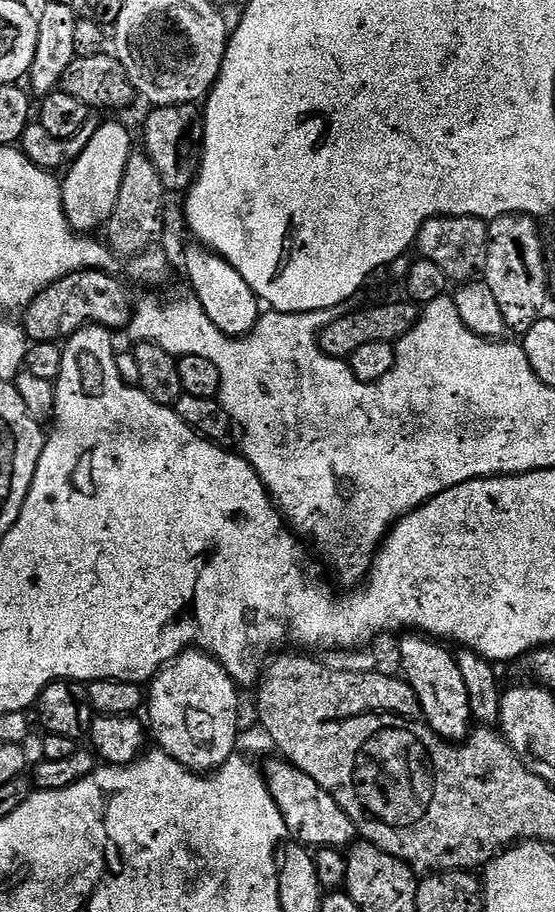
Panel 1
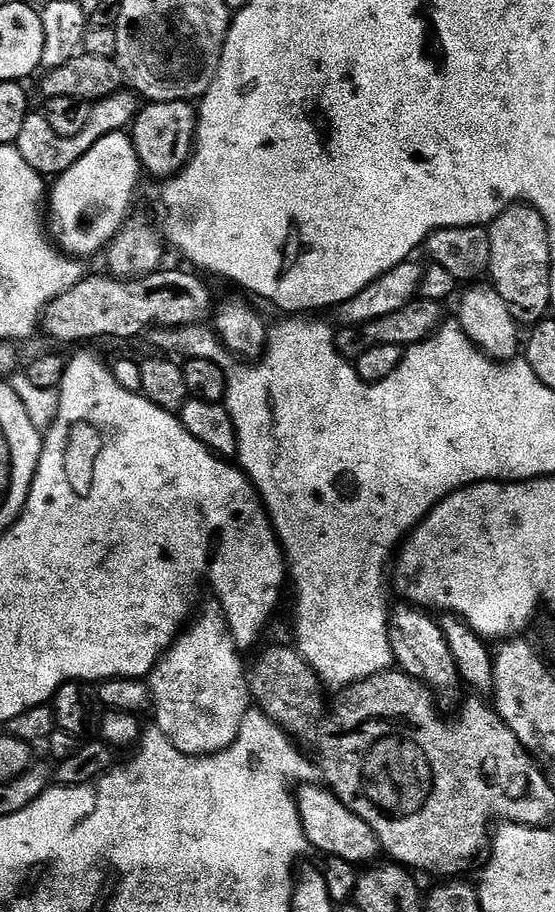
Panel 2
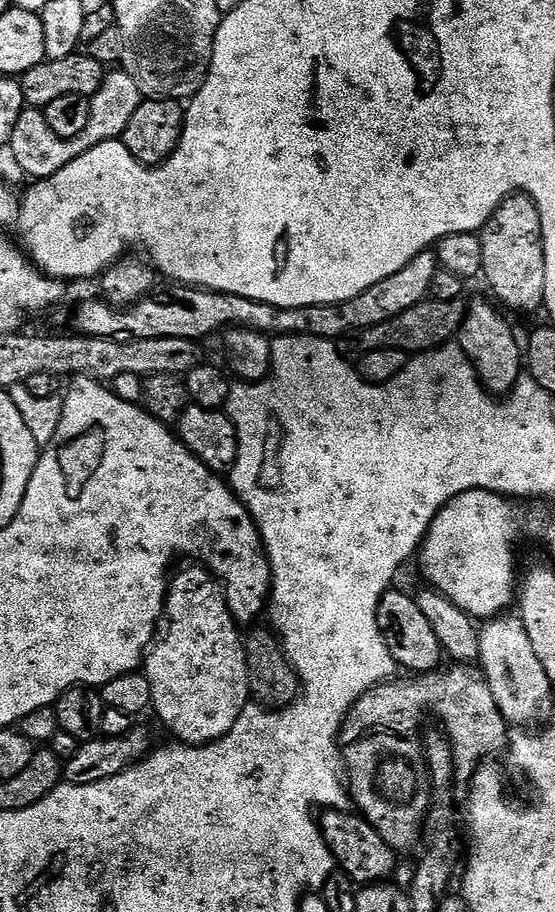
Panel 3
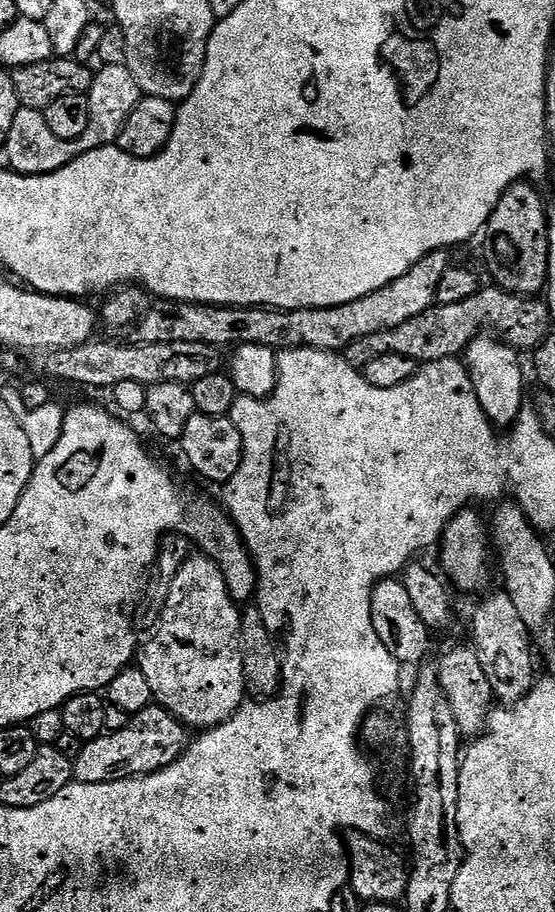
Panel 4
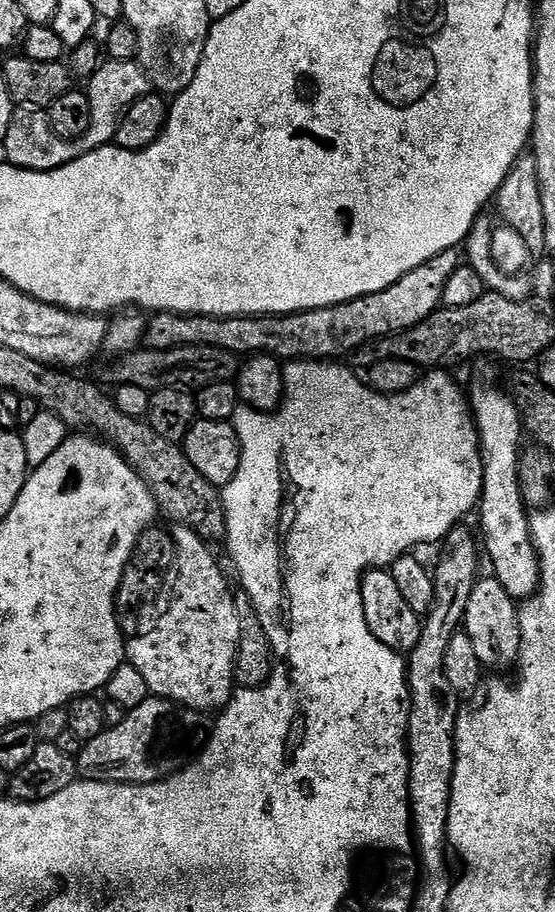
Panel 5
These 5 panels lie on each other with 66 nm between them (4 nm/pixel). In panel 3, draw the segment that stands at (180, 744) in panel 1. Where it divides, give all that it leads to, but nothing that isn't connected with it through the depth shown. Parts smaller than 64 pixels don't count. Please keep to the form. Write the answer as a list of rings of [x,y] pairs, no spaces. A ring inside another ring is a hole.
[[[195,566],[196,568],[188,568],[185,572],[175,573],[174,579],[171,581],[168,589],[168,598],[166,601],[166,620],[169,620],[168,629],[151,645],[150,651],[147,653],[146,659],[142,664],[143,675],[148,677],[150,682],[150,694],[152,695],[151,711],[156,712],[156,716],[173,732],[175,739],[181,744],[191,744],[199,746],[201,744],[209,744],[218,738],[222,738],[234,726],[234,722],[242,714],[244,708],[250,704],[250,689],[248,687],[248,653],[246,651],[245,641],[242,639],[242,632],[238,629],[238,622],[232,617],[232,612],[228,608],[228,597],[220,583],[207,568],[203,566]]]

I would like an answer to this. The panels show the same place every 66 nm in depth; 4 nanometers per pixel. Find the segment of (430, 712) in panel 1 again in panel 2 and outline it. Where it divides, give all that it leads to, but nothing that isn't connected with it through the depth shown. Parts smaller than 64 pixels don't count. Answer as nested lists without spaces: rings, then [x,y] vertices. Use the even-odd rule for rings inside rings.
[[[403,607],[396,608],[393,612],[391,609],[386,620],[392,658],[399,671],[405,672],[411,679],[419,680],[433,693],[454,691],[456,684],[461,683],[461,678],[458,666],[454,662],[454,654],[450,654],[450,646],[442,634],[439,623],[435,619],[431,620],[427,611]]]

